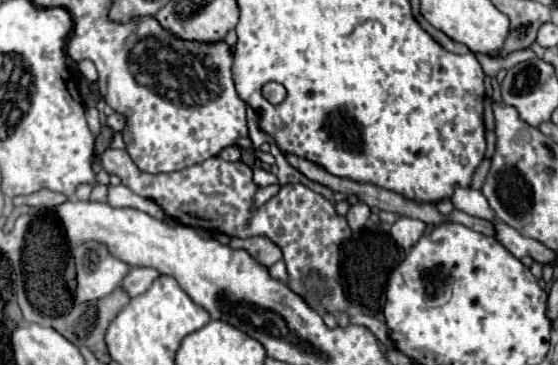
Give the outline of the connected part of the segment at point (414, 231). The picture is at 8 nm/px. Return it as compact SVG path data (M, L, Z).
M400 217L394 225L392 225L392 237L394 241L404 249L404 251L410 251L410 247L422 237L426 229L426 223L424 221L418 221L418 219L412 219L412 217Z

